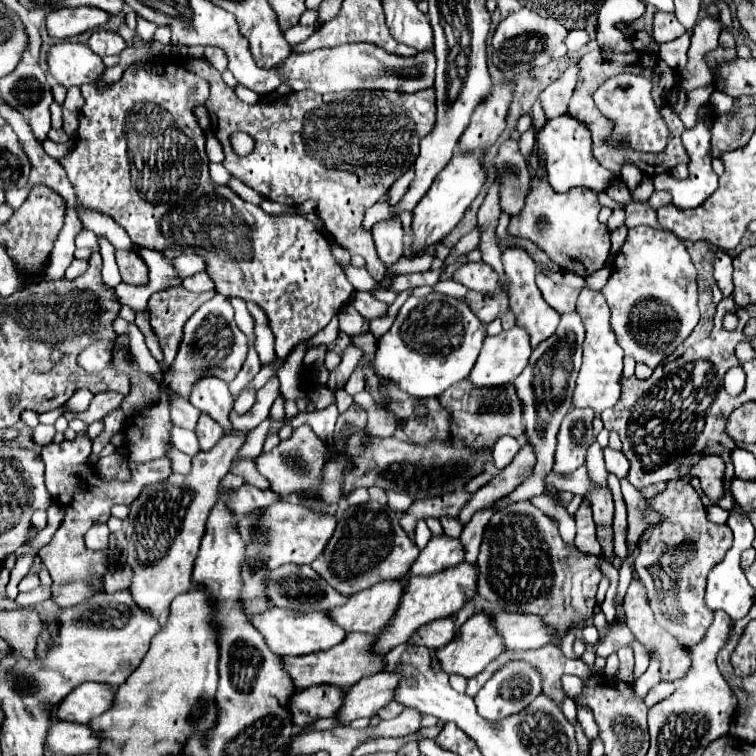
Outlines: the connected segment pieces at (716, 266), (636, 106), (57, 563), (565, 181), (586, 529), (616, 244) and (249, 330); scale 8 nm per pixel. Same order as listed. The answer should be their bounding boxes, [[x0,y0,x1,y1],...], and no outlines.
[[713,249,733,299],[595,73,669,153],[39,431,172,607],[539,115,617,191],[575,501,605,557],[610,225,628,256],[229,299,253,339]]

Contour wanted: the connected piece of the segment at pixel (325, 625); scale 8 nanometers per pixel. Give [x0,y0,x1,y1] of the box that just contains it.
[251,607,347,655]

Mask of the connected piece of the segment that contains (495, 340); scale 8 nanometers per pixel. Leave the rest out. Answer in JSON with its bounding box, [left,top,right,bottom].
[469,325,533,387]

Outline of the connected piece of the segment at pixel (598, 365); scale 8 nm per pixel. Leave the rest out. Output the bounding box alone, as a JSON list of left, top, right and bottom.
[575,289,623,415]

